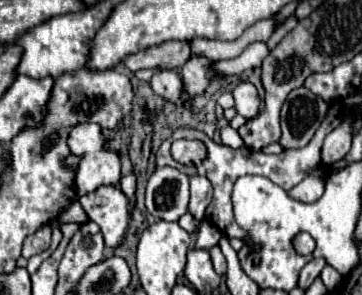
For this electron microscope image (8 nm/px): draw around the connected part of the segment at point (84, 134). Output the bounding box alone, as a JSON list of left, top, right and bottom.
[68,123,120,195]

